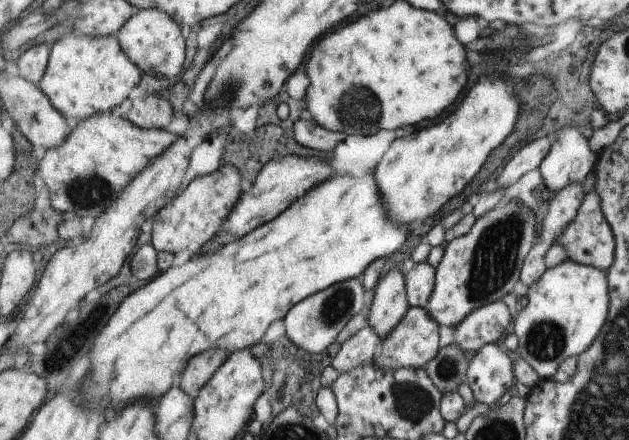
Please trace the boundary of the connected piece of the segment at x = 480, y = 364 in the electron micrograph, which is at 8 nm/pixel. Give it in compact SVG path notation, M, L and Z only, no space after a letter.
M502 342L486 344L472 355L466 376L474 398L487 405L503 402L516 383L514 360L505 352Z

